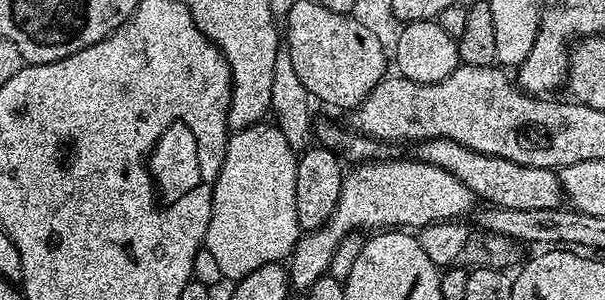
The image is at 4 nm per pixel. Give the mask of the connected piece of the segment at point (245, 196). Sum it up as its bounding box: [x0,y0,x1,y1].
[204,48,316,279]

